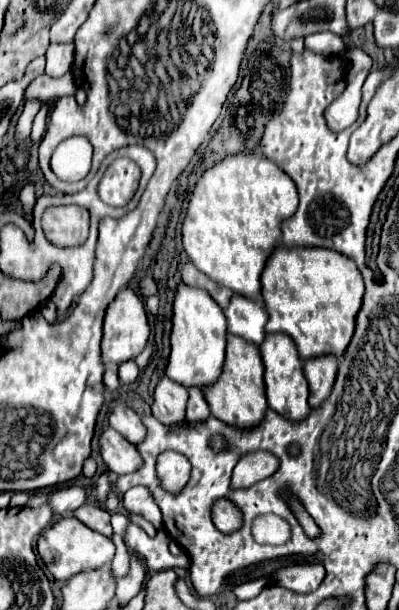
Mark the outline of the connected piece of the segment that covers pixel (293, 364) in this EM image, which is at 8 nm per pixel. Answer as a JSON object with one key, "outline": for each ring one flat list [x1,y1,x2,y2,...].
{"outline":[[268,334,264,338,264,344,260,346,260,354,262,354,262,362,264,362,264,382,266,382,266,398,268,404,274,412,278,412,280,416,288,418,288,420,304,420,310,414,310,406,308,406,308,382,304,378,302,372,302,362,300,356,296,352,296,344,292,344,290,336,282,336,282,334]]}

